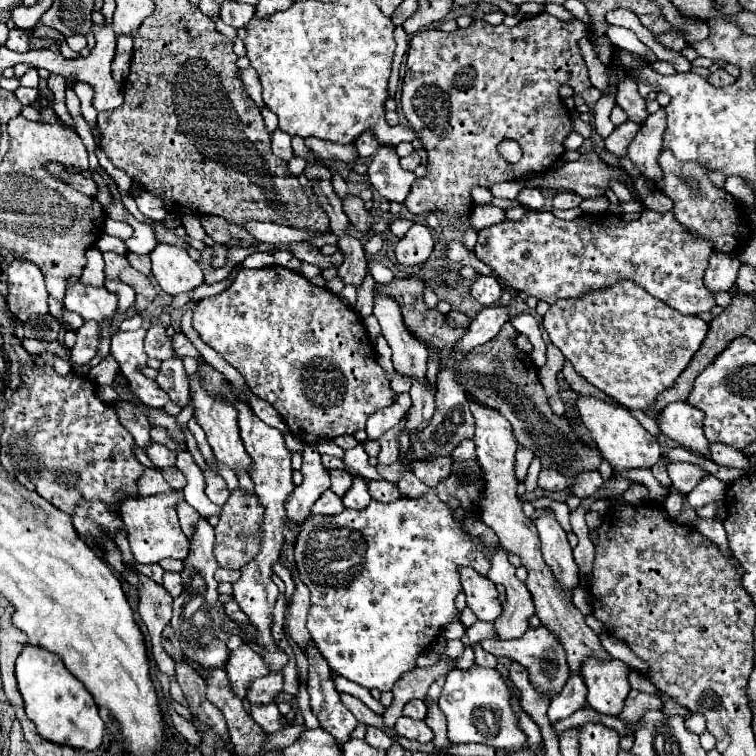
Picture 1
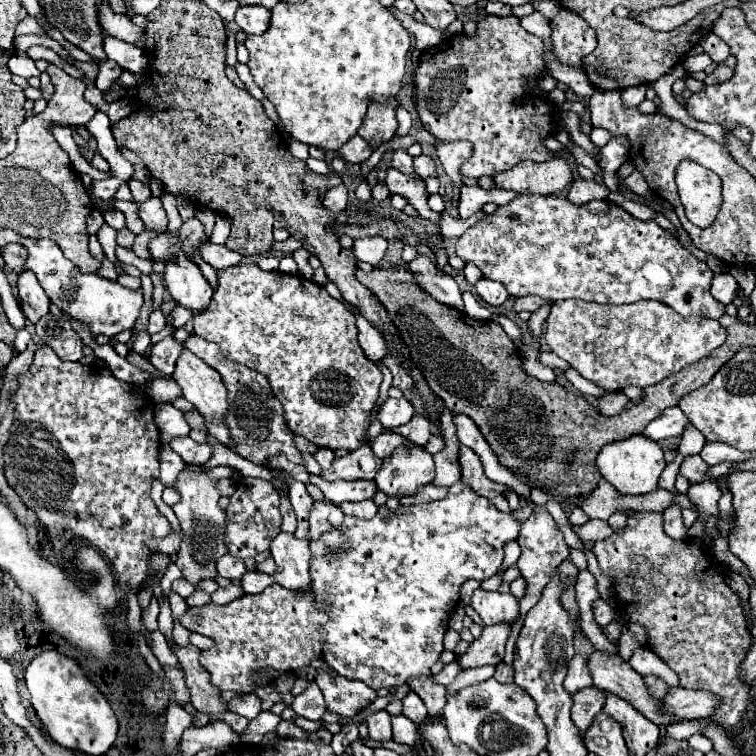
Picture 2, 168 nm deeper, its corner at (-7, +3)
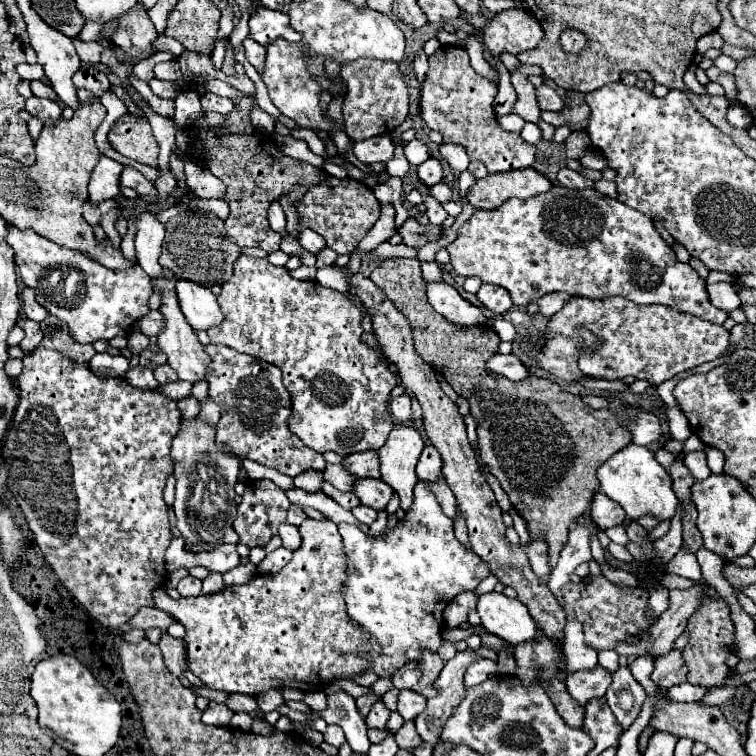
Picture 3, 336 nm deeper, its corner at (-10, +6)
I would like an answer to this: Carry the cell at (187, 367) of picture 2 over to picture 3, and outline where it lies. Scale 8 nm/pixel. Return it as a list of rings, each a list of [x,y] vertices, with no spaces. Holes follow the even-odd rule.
[[[162,271],[156,279],[152,279],[152,287],[160,293],[160,301],[162,301],[158,311],[164,317],[164,327],[158,333],[158,347],[168,355],[168,363],[176,371],[176,375],[180,379],[196,383],[198,379],[206,377],[206,369],[210,365],[210,357],[206,355],[202,343],[198,341],[196,331],[188,325],[188,321],[184,319],[184,315],[180,311],[180,305],[178,305],[178,299],[176,299],[176,289],[174,289],[176,281],[178,281],[178,277],[172,271]]]

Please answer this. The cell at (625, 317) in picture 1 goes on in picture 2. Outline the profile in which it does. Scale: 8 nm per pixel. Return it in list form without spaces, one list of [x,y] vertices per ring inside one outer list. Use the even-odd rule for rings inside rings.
[[[557,300],[545,322],[545,340],[559,358],[567,360],[583,378],[609,392],[627,386],[659,384],[685,366],[709,356],[727,338],[717,320],[681,316],[657,300],[621,306],[599,306],[583,300]]]

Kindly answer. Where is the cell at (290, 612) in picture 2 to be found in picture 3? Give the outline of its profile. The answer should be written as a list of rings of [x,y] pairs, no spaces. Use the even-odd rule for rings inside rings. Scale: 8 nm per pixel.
[[[304,519],[298,529],[300,529],[300,535],[302,535],[300,549],[296,549],[292,561],[274,575],[272,573],[256,573],[244,585],[230,585],[230,587],[224,587],[222,591],[218,591],[214,595],[200,595],[200,597],[186,597],[186,599],[180,597],[178,601],[170,599],[164,587],[158,587],[154,591],[156,607],[170,613],[176,621],[180,621],[184,625],[184,629],[186,629],[184,643],[186,643],[188,667],[208,689],[218,689],[218,691],[226,691],[226,693],[246,693],[246,695],[260,695],[268,689],[284,689],[284,687],[292,687],[292,689],[300,689],[300,691],[320,691],[334,679],[354,679],[356,675],[364,675],[368,671],[368,657],[364,657],[364,653],[368,653],[368,649],[372,649],[372,641],[370,641],[368,633],[364,633],[364,629],[360,629],[360,625],[356,625],[346,613],[346,605],[344,605],[346,557],[344,557],[344,551],[342,551],[342,537],[338,533],[338,527],[336,527],[336,523],[332,523],[328,519],[326,521]]]

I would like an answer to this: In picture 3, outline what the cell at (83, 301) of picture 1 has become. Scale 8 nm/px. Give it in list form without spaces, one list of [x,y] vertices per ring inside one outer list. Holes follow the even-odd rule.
[[[8,227],[6,241],[14,249],[14,263],[18,265],[22,283],[36,291],[36,301],[50,315],[68,325],[74,341],[94,343],[98,339],[110,341],[118,335],[126,337],[132,333],[134,323],[150,311],[146,303],[152,295],[152,285],[140,265],[108,269],[76,249],[66,249],[40,237],[32,229],[20,231]]]

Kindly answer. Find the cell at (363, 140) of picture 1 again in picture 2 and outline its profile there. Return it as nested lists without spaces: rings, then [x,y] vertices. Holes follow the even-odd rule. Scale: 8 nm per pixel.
[[[395,98],[387,102],[371,102],[367,116],[359,128],[359,136],[373,144],[377,150],[381,144],[389,142],[397,132],[397,120],[395,120],[395,106],[399,102]]]

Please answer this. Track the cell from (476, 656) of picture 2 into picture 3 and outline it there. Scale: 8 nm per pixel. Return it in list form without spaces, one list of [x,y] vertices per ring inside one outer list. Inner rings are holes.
[[[480,647],[478,651],[468,649],[462,653],[456,653],[456,657],[444,665],[440,677],[436,679],[436,691],[438,691],[436,697],[428,697],[424,711],[414,719],[422,741],[430,745],[438,741],[440,731],[444,729],[444,723],[448,721],[448,717],[452,717],[452,711],[456,709],[456,705],[460,705],[460,701],[464,699],[466,665],[470,665],[478,657],[496,661],[496,653],[492,653],[492,649]]]

